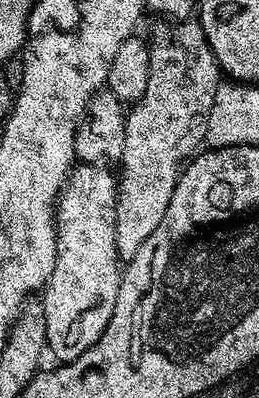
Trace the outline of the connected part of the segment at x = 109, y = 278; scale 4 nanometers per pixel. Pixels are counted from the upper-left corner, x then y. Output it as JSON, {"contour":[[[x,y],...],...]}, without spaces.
{"contour":[[[79,163],[72,166],[63,182],[55,204],[55,264],[41,292],[45,313],[45,333],[50,354],[55,354],[60,364],[68,364],[81,357],[102,335],[113,316],[117,298],[121,260],[115,252],[115,206],[117,205],[117,179],[112,168],[98,163]]]}

